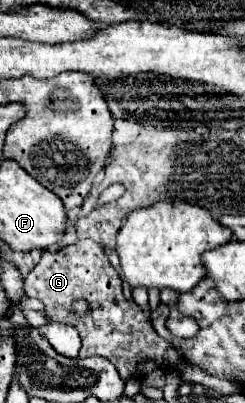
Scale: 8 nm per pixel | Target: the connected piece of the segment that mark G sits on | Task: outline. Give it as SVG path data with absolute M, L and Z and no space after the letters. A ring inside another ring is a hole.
M78 240L78 244L66 246L60 252L46 252L40 264L24 278L24 284L28 298L38 298L46 304L48 320L68 322L78 328L82 338L80 358L104 356L116 364L124 380L144 378L152 370L164 368L166 350L174 348L172 342L160 338L142 308L132 298L124 296L120 276L108 262L100 244L92 240ZM80 298L90 304L90 314L86 316L78 316L72 308L72 304Z

